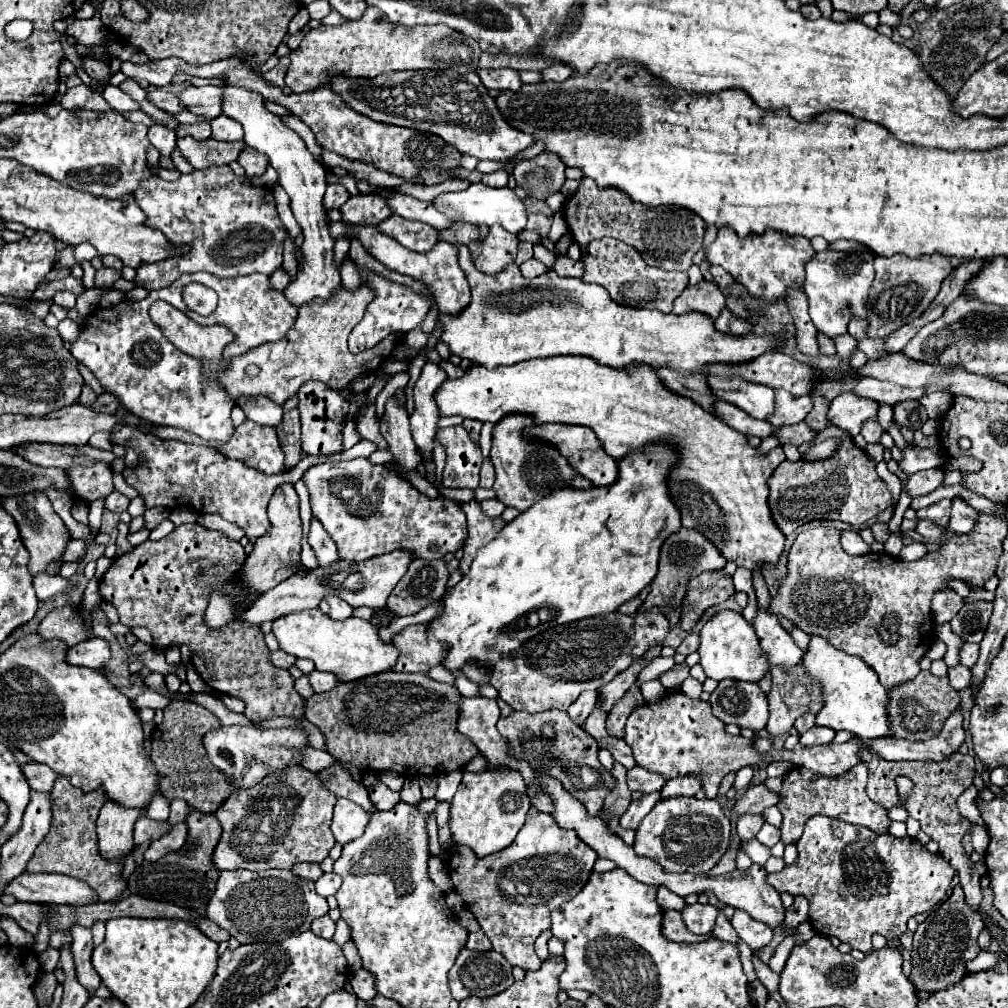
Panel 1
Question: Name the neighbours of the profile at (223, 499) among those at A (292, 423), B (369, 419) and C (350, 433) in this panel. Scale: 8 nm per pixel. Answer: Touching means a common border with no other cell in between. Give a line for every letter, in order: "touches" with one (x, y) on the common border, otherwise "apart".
A: touches (297, 463)
B: touches (371, 442)
C: touches (352, 446)

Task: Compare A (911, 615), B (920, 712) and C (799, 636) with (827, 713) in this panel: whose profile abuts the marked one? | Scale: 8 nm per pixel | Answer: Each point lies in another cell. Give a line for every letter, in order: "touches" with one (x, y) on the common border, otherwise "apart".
A: touches (852, 655)
B: touches (886, 712)
C: touches (807, 643)

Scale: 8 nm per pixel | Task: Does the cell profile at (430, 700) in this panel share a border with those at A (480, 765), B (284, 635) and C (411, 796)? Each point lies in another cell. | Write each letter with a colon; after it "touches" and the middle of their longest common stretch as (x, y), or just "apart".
A: touches (470, 759)
B: touches (364, 676)
C: touches (411, 777)

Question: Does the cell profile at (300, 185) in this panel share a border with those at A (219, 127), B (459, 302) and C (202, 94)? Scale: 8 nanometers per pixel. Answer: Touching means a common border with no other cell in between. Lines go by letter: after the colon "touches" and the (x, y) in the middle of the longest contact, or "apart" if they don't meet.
A: touches (236, 121)
B: touches (329, 230)
C: touches (221, 98)

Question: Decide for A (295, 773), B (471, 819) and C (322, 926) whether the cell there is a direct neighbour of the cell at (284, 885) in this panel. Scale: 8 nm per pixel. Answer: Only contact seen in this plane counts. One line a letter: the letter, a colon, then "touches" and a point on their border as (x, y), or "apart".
A: touches (255, 870)
B: apart
C: touches (315, 919)

